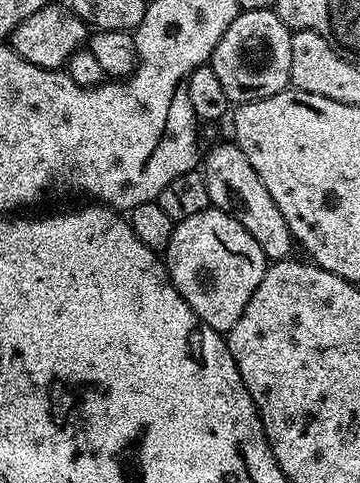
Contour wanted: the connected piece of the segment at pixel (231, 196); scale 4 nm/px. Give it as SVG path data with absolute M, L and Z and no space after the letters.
M234 141L219 142L211 151L206 151L201 162L201 173L205 180L205 188L209 188L209 200L211 206L217 210L224 210L227 214L232 214L261 244L263 254L271 262L281 262L292 257L293 239L289 232L289 224L285 224L285 216L281 216L281 208L273 204L273 196L269 196L269 188L261 184L261 176L253 172L253 164L249 164L245 152L235 145Z

